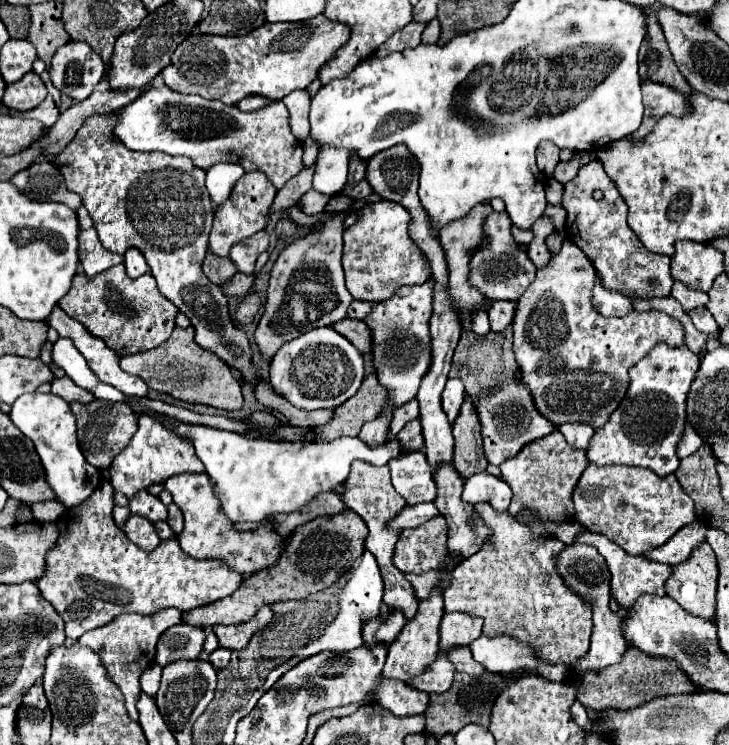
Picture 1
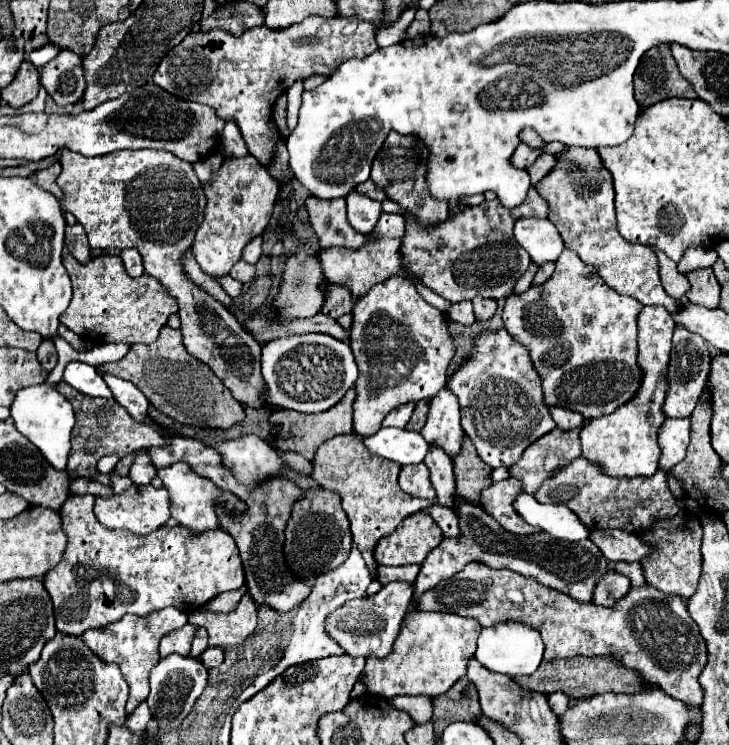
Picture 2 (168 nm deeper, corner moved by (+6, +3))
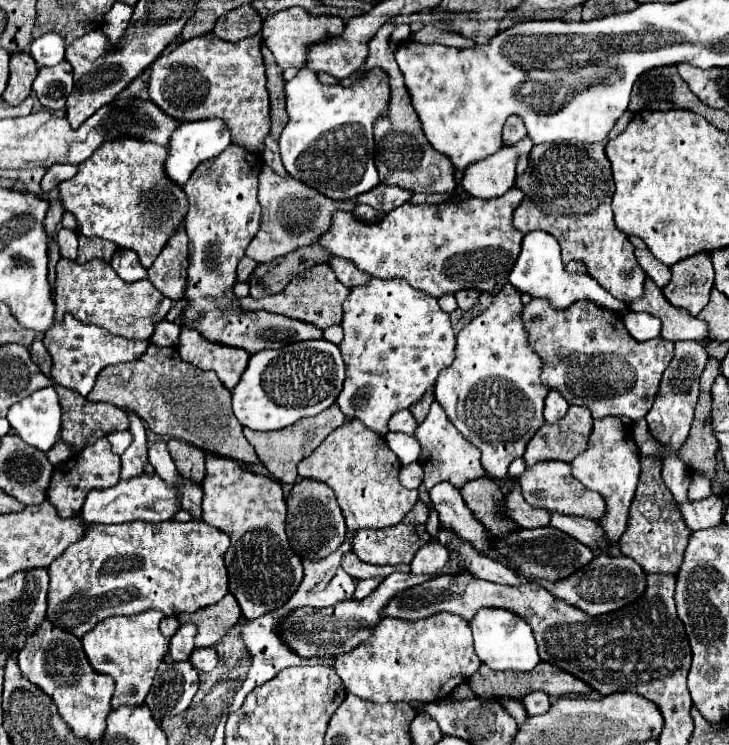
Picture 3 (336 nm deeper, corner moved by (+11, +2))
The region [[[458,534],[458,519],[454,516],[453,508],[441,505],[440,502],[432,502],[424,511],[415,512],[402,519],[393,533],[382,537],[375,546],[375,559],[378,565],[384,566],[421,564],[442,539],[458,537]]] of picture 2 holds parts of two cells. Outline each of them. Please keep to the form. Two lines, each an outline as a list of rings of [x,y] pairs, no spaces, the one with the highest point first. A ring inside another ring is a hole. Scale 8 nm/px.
[[[432,502],[432,505],[426,506],[424,512],[441,528],[444,538],[458,537],[458,519],[454,516],[453,508],[441,505],[440,502]]]
[[[424,511],[415,512],[402,519],[393,533],[380,539],[375,559],[384,566],[421,564],[442,539],[443,531],[434,519]]]

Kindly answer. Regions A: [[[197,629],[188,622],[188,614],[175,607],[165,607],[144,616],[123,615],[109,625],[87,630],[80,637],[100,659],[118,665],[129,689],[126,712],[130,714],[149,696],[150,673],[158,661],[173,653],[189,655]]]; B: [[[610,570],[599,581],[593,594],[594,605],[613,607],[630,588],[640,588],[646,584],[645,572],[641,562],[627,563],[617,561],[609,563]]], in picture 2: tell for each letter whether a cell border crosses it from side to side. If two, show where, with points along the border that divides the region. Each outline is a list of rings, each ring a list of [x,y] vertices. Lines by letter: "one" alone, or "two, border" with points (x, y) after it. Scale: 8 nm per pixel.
A: two, border (188, 622), (175, 630), (170, 630), (160, 639), (158, 653), (162, 657)
B: two, border (610, 570), (626, 576), (629, 579), (630, 587)

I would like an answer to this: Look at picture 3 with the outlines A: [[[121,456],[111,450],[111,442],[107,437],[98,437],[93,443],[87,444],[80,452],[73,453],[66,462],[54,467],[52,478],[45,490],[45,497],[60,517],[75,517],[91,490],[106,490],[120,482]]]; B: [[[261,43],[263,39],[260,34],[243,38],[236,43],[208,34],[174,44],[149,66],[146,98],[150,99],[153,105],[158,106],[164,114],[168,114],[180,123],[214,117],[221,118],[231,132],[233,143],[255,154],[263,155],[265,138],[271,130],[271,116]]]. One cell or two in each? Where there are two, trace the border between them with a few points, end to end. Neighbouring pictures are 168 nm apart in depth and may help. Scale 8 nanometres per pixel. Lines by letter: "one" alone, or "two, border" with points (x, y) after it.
A: one
B: one

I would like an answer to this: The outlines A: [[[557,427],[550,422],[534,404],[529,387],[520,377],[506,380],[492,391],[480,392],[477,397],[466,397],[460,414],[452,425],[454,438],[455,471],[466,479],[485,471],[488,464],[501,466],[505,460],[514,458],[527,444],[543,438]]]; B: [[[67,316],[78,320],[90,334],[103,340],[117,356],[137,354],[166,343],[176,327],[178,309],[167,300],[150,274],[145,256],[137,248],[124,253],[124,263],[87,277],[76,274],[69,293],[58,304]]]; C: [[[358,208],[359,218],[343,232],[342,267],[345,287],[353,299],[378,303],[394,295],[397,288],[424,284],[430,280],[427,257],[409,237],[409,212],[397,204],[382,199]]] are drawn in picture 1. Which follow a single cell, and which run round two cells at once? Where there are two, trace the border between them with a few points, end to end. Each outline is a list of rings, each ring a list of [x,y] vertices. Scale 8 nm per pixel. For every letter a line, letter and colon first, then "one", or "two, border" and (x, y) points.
A: two, border (474, 398), (474, 409), (481, 426), (480, 437), (483, 453), (489, 463)
B: two, border (124, 263), (125, 272), (131, 278), (138, 277), (143, 273), (149, 273)
C: one

